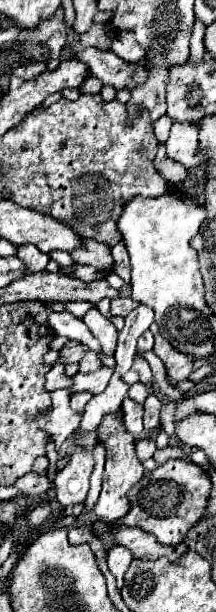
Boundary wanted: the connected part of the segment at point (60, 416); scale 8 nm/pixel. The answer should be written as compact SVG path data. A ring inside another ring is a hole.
M65 389L61 391L53 391L51 393L51 407L43 413L39 413L39 417L35 417L38 426L53 436L56 449L59 444L65 441L81 423L81 415L77 415L75 411L69 409L69 393Z

